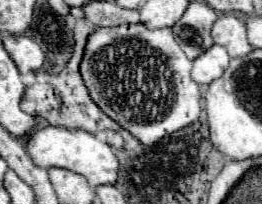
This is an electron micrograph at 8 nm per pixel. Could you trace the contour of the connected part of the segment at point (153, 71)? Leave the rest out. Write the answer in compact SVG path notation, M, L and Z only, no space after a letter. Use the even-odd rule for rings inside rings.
M137 23L97 29L89 35L85 57L81 61L81 75L99 109L111 119L115 119L131 135L135 135L143 145L153 145L165 135L171 135L199 119L199 85L191 79L191 61L185 57L185 53L173 39L169 27L147 29L145 25Z

